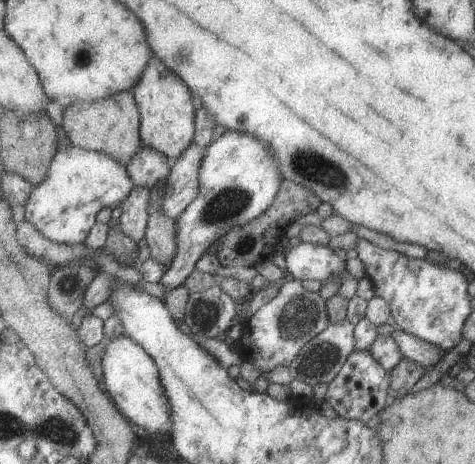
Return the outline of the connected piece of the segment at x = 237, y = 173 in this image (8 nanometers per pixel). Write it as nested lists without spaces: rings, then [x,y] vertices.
[[[226,130],[215,141],[211,142],[205,149],[205,156],[201,158],[199,166],[199,190],[193,202],[190,202],[175,221],[176,229],[176,254],[172,257],[167,270],[162,274],[158,283],[169,292],[173,288],[184,284],[185,279],[192,274],[196,268],[196,262],[201,254],[217,240],[222,240],[226,232],[246,221],[257,218],[273,202],[277,196],[277,190],[281,186],[281,174],[275,164],[275,156],[271,156],[271,150],[253,134],[249,132],[237,132]]]

